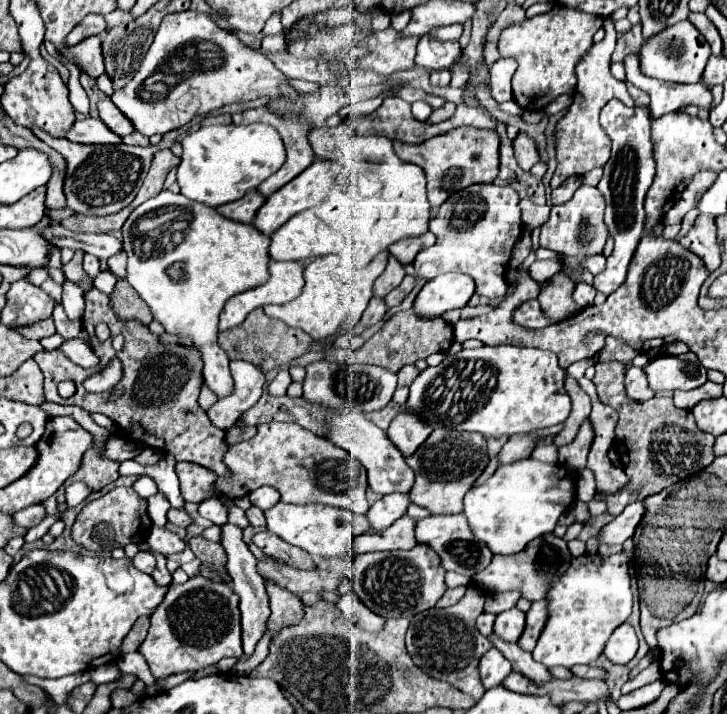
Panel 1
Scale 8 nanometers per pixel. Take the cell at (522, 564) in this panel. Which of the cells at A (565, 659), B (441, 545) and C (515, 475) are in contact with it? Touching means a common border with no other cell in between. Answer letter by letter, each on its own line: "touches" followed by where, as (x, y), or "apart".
A: touches (556, 577)
B: touches (484, 568)
C: touches (524, 547)

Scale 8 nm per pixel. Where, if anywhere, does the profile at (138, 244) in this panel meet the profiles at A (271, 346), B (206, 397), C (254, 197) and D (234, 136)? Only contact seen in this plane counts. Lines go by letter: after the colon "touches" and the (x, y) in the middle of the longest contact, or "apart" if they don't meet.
A: touches (222, 348)
B: touches (211, 390)
C: touches (232, 218)
D: touches (197, 201)

